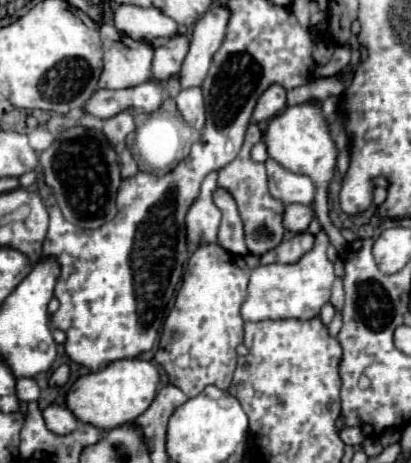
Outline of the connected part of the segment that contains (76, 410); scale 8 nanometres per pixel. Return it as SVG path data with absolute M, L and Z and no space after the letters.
M123 359L107 365L97 373L79 377L67 391L67 407L79 421L109 431L133 423L141 413L145 413L145 409L149 409L149 405L153 403L159 387L161 377L155 363L145 359Z

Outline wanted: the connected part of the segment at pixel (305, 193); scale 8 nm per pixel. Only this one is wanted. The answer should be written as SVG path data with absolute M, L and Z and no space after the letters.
M267 159L265 167L267 167L267 177L269 177L269 193L275 199L283 201L285 205L291 205L291 203L311 205L313 203L315 187L309 177L291 173L273 159Z

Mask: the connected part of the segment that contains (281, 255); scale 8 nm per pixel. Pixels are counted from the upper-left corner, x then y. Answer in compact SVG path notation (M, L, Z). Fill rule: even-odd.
M299 233L287 241L283 241L281 245L277 245L277 249L271 249L269 253L261 255L259 263L261 265L269 265L269 263L281 263L281 265L293 265L297 263L305 253L309 253L309 249L313 249L315 245L315 237L311 233Z

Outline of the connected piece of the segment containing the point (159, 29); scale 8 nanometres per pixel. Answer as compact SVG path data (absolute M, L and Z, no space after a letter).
M119 5L115 11L115 27L135 40L153 41L157 37L173 37L179 25L157 7Z

